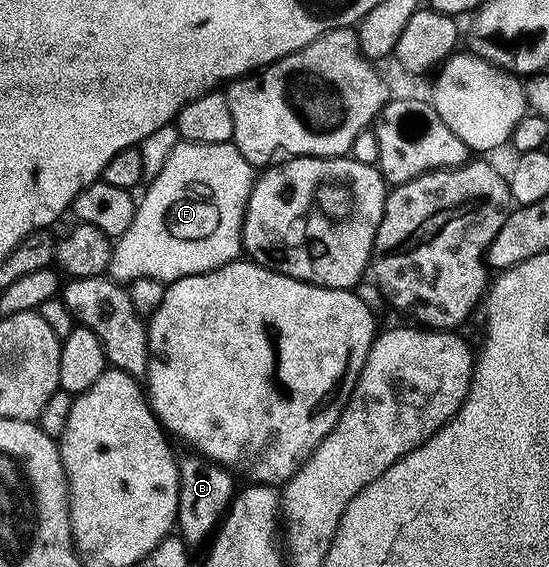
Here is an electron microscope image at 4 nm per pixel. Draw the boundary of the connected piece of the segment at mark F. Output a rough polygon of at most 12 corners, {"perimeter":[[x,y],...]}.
{"perimeter":[[178,141],[113,244],[129,285],[242,254],[255,168]]}

